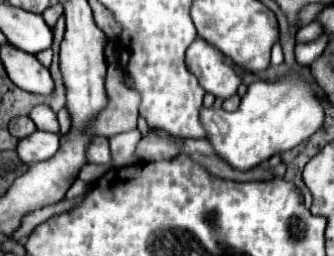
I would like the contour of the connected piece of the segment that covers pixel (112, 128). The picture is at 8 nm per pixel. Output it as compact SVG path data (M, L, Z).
M118 63L108 65L106 73L106 93L108 93L108 109L102 109L96 115L96 121L84 129L84 133L92 135L104 135L112 137L122 131L136 129L136 119L138 119L138 105L140 105L140 93L134 89L128 89L122 83L124 69L120 69Z

